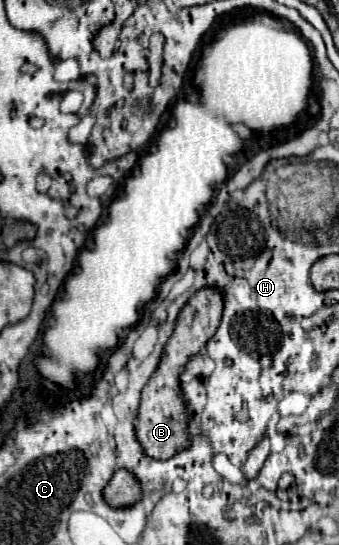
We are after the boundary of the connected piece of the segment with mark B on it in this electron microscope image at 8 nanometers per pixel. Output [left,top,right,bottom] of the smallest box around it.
[136,287,224,459]

